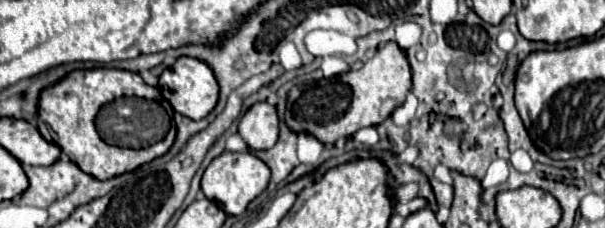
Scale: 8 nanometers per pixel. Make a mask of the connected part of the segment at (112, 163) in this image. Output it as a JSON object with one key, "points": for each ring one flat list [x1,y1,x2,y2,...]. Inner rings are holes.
{"points":[[95,67,71,71,61,81,41,91,37,107,37,129,49,143,61,147,61,151,75,165,79,165,81,171,93,175,95,179,103,181,133,171,139,165,167,153,173,145,175,133,171,131,169,139,161,141,161,145,153,145,153,149,141,149,141,153,133,153,133,149,113,149,113,145,101,145,101,141,97,141,97,133,93,133,93,113,97,113,97,105,101,105,101,101,113,101,113,97,123,97,125,93,133,93,135,97,157,97,159,89,147,85,137,73,125,69]]}

